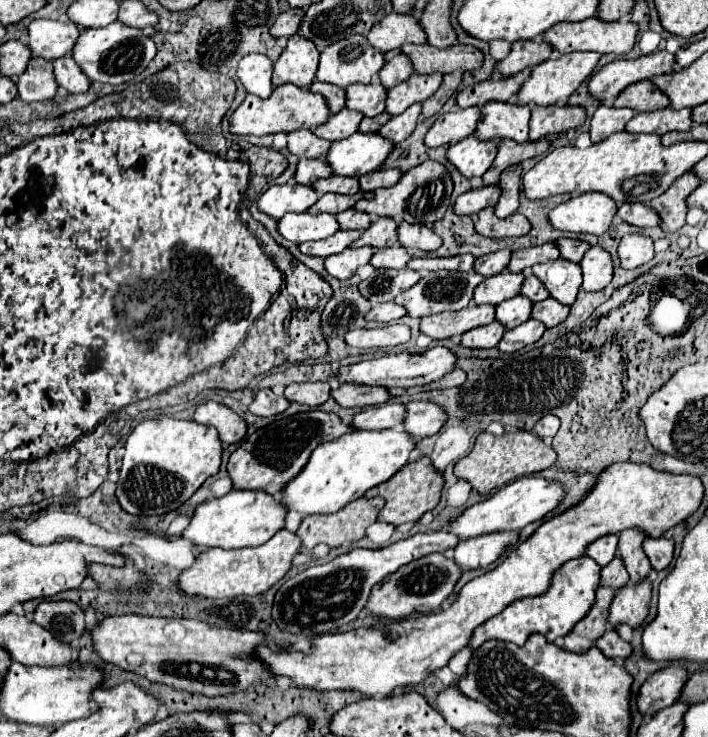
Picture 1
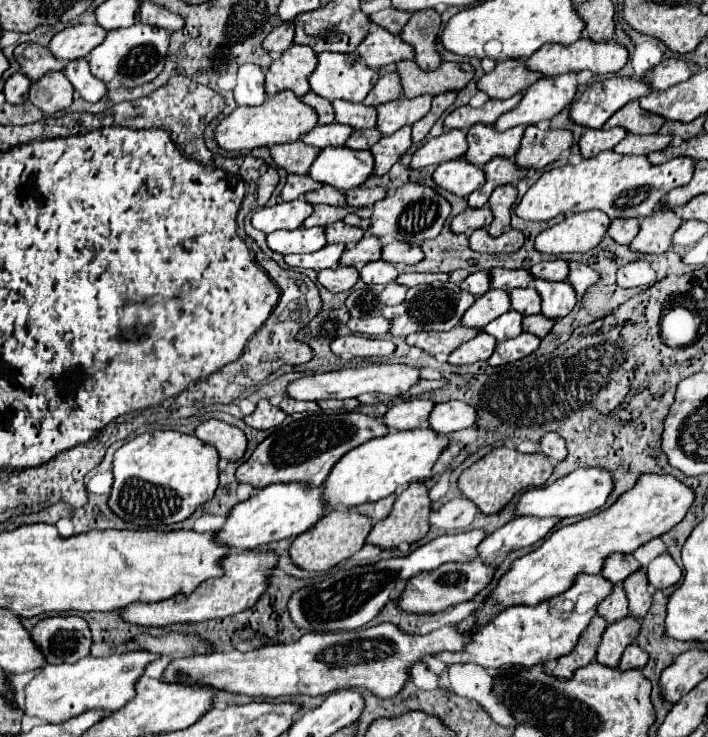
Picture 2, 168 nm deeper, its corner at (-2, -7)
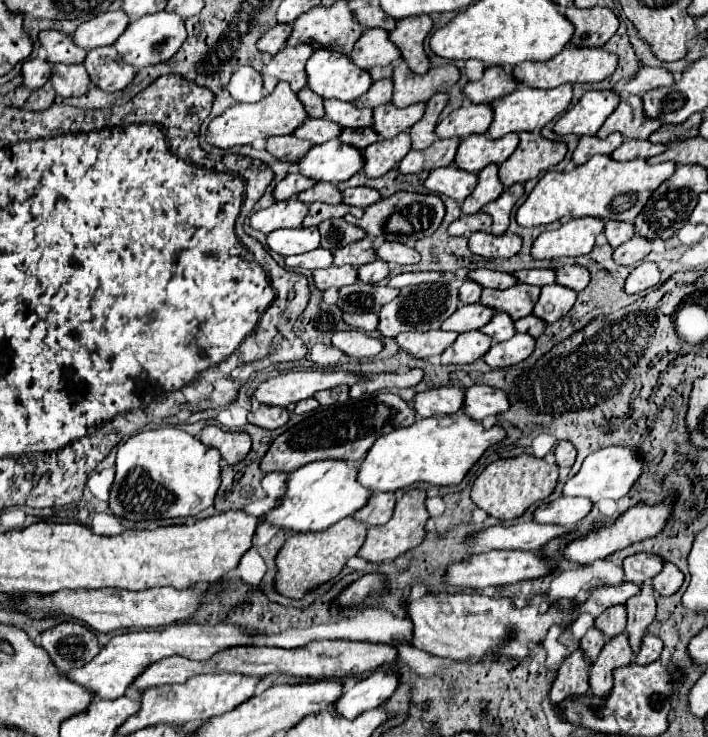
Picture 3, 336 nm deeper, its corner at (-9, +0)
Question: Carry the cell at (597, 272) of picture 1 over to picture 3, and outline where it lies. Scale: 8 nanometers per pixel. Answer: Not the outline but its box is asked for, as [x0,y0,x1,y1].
[556,265,590,291]

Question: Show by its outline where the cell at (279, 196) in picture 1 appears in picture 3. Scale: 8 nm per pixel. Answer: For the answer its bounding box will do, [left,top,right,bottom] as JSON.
[250,197,308,233]

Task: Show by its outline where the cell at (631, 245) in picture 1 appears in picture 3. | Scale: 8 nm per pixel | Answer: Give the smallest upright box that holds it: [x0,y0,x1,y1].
[626,261,660,293]

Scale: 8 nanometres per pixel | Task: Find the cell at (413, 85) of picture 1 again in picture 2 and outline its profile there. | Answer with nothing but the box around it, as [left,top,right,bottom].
[377,94,431,136]

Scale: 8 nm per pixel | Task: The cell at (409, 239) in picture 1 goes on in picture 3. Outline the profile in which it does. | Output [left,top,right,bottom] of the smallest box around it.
[376,241,420,265]

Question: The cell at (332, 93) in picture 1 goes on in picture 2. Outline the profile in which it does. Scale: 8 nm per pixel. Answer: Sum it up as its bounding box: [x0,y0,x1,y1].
[301,92,335,124]

